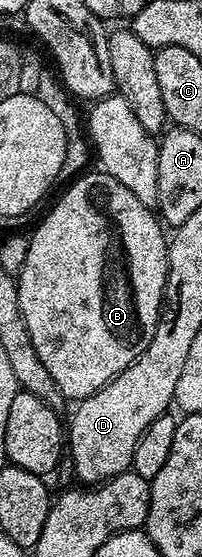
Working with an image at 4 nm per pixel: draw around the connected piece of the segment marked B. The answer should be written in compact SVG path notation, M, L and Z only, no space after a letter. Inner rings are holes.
M104 171L90 172L83 172L71 184L75 185L51 207L50 214L39 223L38 230L29 234L28 259L24 261L24 267L16 278L20 311L24 315L24 323L28 323L28 335L32 335L32 347L36 347L36 355L40 355L40 363L48 367L48 375L56 379L56 387L60 387L65 397L74 403L100 391L100 387L104 387L113 377L120 375L120 371L124 371L146 350L148 343L152 343L154 338L158 317L162 313L162 302L166 296L168 237L167 234L162 234L163 222L159 220L151 206L140 203L140 199L136 199L136 195L132 195L132 191L124 187L124 183L116 183L116 179L112 179Z

